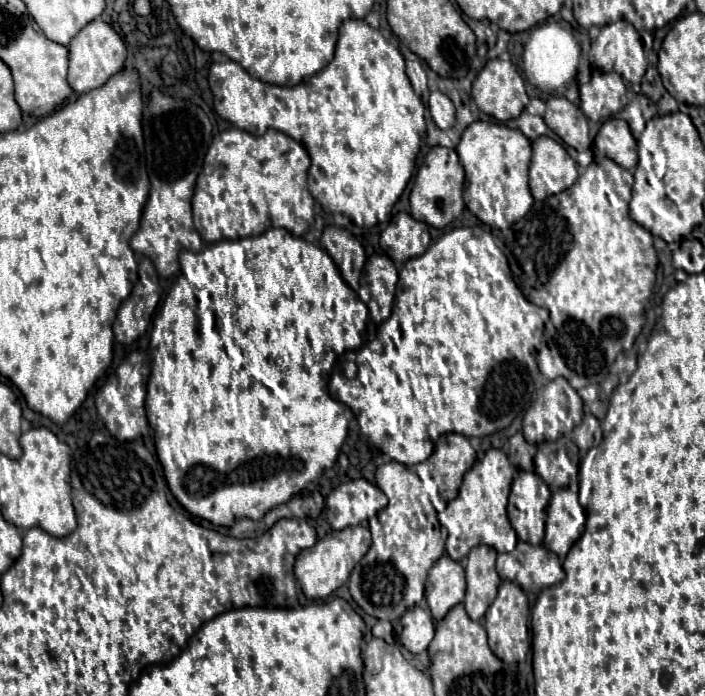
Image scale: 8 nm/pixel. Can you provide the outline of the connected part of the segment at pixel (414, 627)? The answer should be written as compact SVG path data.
M415 606L401 616L401 626L403 626L403 632L399 642L403 644L403 648L409 650L411 654L425 652L435 632L435 622L431 612Z

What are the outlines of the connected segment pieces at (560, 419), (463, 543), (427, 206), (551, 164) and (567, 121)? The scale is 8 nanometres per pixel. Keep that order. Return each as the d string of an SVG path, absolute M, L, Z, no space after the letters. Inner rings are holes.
M555 378L543 386L539 397L527 410L521 431L529 443L537 445L545 441L555 441L560 436L569 434L575 426L581 424L581 418L581 396L577 394L577 390L573 390L573 386L569 386L569 382L565 382L565 378Z
M489 448L485 452L485 458L475 462L473 468L467 470L457 498L449 500L445 510L439 512L439 522L449 532L445 548L453 560L463 560L477 544L489 544L497 552L511 552L515 548L517 534L507 518L507 498L515 472L515 466L501 448Z
M443 146L431 148L431 152L427 154L423 166L419 168L419 172L415 176L415 184L411 188L413 218L417 218L429 226L435 226L435 228L443 228L451 220L455 220L463 210L463 180L465 180L465 172L463 172L457 152L451 148L443 148Z
M539 136L533 142L533 158L529 168L529 188L535 200L545 200L567 190L577 180L577 164L567 150L547 138Z
M549 98L543 120L565 144L573 146L577 152L583 152L591 146L587 118L581 108L571 104L567 98Z

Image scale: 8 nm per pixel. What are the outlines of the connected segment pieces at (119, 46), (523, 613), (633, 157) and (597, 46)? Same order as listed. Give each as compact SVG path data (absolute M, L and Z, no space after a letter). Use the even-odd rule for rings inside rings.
M101 18L91 20L87 26L79 30L79 34L69 44L69 86L79 94L103 86L109 76L117 74L123 68L125 56L127 48L121 36Z
M501 582L497 596L483 618L483 626L489 636L489 646L497 658L501 658L507 664L522 662L526 659L531 649L529 617L529 602L521 586L517 586L515 582Z
M611 118L599 128L594 147L627 170L637 166L637 142L631 136L629 124L621 118Z
M618 20L613 24L607 24L601 28L599 36L591 42L591 54L594 58L594 66L600 70L615 70L629 84L640 84L647 70L648 61L644 55L645 46L653 48L653 34L643 31L639 33L632 24L625 20Z

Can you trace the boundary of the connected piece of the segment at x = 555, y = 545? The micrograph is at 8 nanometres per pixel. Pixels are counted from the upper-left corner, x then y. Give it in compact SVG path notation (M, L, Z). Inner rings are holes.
M569 488L557 490L547 508L543 546L553 550L561 560L585 530L585 508Z

